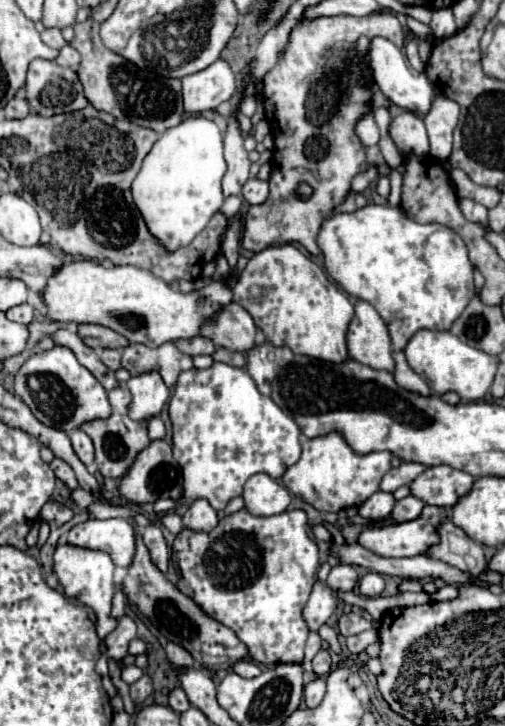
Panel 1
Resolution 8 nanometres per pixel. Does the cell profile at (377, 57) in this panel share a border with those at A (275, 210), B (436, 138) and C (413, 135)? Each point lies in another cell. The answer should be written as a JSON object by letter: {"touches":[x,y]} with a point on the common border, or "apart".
{"A":{"touches":[387,38]},"B":{"touches":[431,106]},"C":{"touches":[414,114]}}

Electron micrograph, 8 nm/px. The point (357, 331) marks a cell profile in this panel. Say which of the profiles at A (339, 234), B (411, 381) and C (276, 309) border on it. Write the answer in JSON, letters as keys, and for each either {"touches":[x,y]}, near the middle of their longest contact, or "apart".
{"A":{"touches":[379,317]},"B":{"touches":[393,361]},"C":{"touches":[347,328]}}

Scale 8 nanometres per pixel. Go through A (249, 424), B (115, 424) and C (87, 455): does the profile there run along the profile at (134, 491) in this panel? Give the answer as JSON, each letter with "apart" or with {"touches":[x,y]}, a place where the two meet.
{"A":{"touches":[181,475]},"B":{"touches":[133,460]},"C":"apart"}

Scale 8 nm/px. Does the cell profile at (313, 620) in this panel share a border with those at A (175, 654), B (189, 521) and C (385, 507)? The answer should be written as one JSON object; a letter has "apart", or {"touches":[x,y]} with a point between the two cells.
{"A":"apart","B":"apart","C":"apart"}

